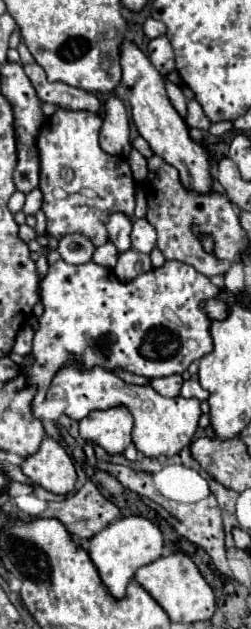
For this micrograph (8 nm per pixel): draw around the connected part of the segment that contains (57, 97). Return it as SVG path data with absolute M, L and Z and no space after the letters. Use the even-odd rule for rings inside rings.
M32 63L32 65L22 65L24 73L28 75L28 79L32 81L40 101L44 103L56 103L58 107L64 109L72 109L72 111L92 111L98 113L100 111L100 101L96 99L96 95L66 85L66 83L52 83L46 79L46 73L40 65Z

